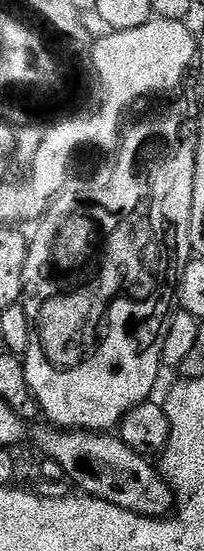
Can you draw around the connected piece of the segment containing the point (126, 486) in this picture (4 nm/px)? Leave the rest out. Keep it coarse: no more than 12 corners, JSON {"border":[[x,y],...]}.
{"border":[[50,431],[43,454],[87,497],[166,519],[174,492],[117,435]]}

